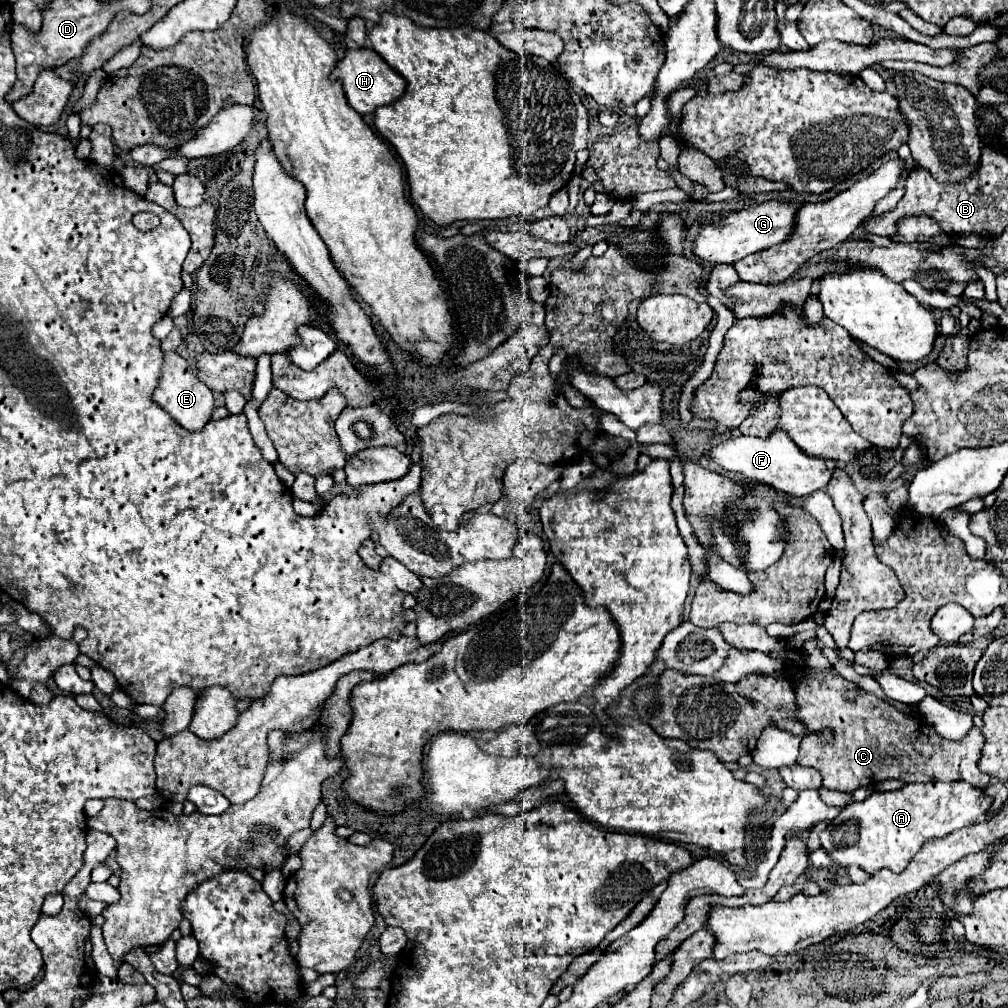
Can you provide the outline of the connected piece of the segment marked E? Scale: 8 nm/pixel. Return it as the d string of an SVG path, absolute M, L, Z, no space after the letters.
M170 352L168 356L164 356L164 364L162 364L162 372L160 372L160 380L156 390L152 392L152 400L166 410L182 428L196 432L200 428L206 426L206 422L210 420L210 414L214 410L214 396L208 390L208 386L204 386L204 382L198 380L198 376L194 374L192 368L186 366L186 360L180 358L176 352Z

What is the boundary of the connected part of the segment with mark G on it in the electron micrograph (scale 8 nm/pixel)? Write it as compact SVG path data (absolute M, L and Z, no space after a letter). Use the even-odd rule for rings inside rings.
M770 200L762 204L752 204L740 212L732 212L726 218L708 224L700 230L700 234L694 238L692 254L708 264L734 264L744 256L784 242L794 228L794 214L798 212L798 208L798 202Z

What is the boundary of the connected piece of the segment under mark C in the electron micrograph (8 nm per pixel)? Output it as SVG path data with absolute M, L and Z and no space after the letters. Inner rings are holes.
M808 670L800 676L790 676L790 682L796 692L796 720L808 728L808 736L802 738L800 744L798 764L816 768L822 774L822 784L826 788L854 792L864 784L892 778L902 782L928 782L932 778L964 780L980 790L988 786L990 776L978 770L978 756L984 746L980 728L974 726L962 740L944 740L918 712L902 712L890 702L858 690L854 682L842 678L834 670ZM850 690L858 690L854 700L846 698L846 692ZM824 728L834 732L830 742L816 736Z

